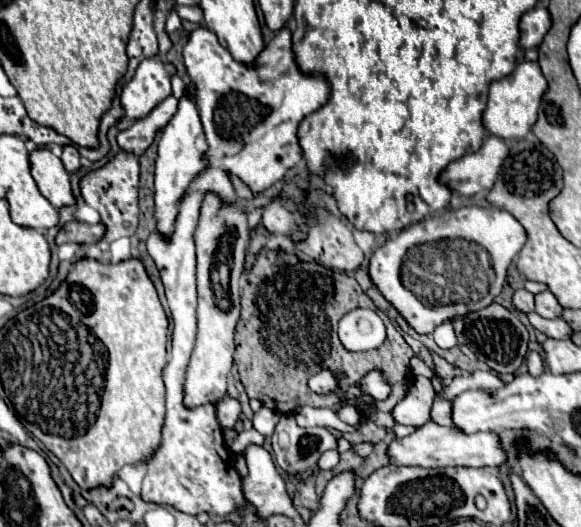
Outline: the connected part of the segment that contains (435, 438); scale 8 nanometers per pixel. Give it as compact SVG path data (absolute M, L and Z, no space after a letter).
M436 423L422 425L416 433L394 439L388 447L390 461L398 465L422 465L422 467L502 467L508 461L508 453L500 447L498 435L494 431L464 433L456 427L440 427Z

